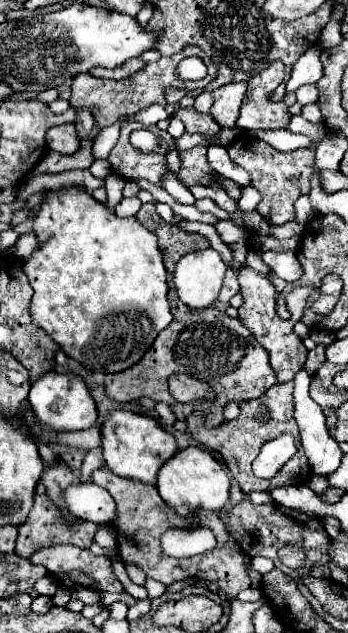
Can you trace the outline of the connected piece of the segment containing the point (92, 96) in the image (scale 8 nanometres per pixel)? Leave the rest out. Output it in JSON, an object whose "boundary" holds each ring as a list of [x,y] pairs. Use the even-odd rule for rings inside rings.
{"boundary":[[[186,45],[180,53],[172,55],[172,57],[160,57],[156,63],[148,63],[144,65],[144,69],[136,71],[132,77],[128,79],[122,79],[122,81],[108,81],[108,79],[96,79],[88,73],[80,73],[74,77],[74,83],[72,83],[72,97],[70,97],[70,105],[72,107],[88,107],[92,109],[92,115],[94,119],[98,121],[100,127],[111,126],[112,123],[120,121],[124,115],[130,115],[130,113],[138,113],[138,111],[144,111],[148,109],[150,105],[154,103],[160,103],[160,105],[166,105],[166,99],[164,99],[164,91],[168,87],[184,87],[184,89],[198,89],[198,87],[206,87],[212,79],[216,77],[216,65],[212,65],[212,59],[198,47],[198,45]],[[190,55],[198,55],[204,59],[204,63],[208,65],[208,75],[202,79],[202,81],[184,81],[178,77],[178,63],[184,59],[184,57],[190,57]]]}

